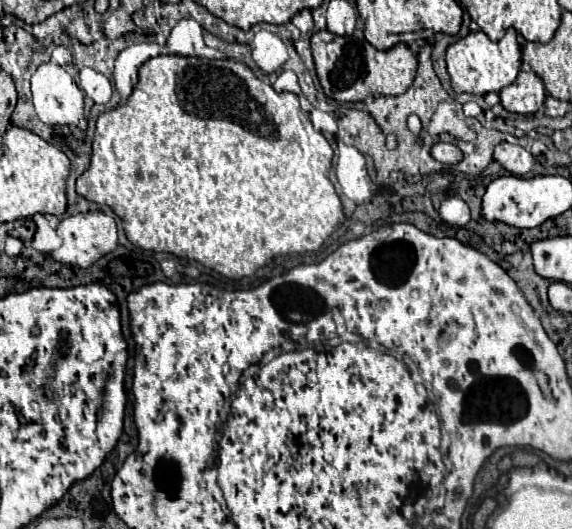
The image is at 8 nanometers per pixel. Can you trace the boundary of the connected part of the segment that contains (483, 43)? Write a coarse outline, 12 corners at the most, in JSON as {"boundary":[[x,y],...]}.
{"boundary":[[476,31],[446,51],[456,93],[486,95],[514,83],[518,33],[494,43]]}

